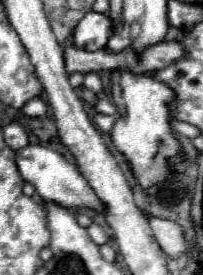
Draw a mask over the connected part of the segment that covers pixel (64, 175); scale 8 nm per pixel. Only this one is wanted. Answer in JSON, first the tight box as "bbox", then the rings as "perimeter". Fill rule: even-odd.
{"bbox":[16,143,102,211],"perimeter":[[[30,143],[30,145],[16,151],[16,165],[18,165],[18,171],[20,171],[22,179],[32,183],[36,187],[36,193],[44,201],[60,201],[60,205],[68,205],[68,209],[90,207],[90,209],[102,211],[102,203],[92,193],[88,181],[82,177],[82,173],[78,171],[76,165],[66,161],[64,155],[52,151],[52,149],[44,147],[44,145],[38,145],[38,143],[32,145]]]}

